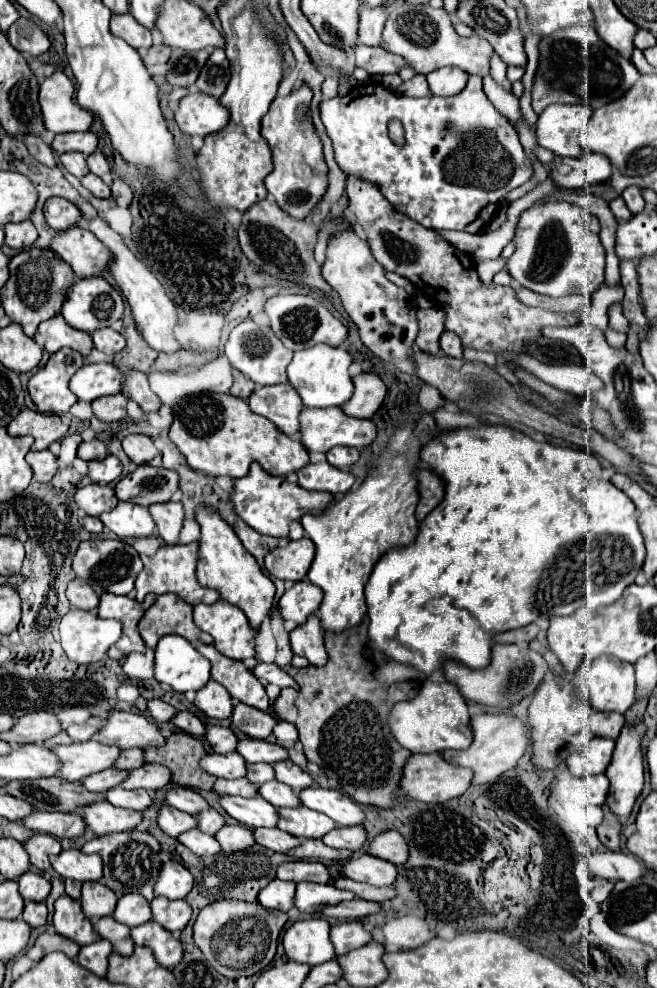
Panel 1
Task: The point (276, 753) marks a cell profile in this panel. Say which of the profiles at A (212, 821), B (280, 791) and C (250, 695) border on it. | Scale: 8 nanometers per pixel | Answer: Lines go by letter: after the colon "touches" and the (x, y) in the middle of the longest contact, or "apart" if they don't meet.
A: apart
B: apart
C: apart

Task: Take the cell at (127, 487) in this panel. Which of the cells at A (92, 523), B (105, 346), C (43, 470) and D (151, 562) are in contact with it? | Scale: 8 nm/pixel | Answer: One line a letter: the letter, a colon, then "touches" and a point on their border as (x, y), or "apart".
A: apart
B: apart
C: apart
D: apart

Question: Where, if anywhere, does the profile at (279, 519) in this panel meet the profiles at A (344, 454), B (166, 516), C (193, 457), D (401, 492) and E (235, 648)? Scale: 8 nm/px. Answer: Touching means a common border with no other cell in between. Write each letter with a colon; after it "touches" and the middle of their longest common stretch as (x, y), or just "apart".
A: apart
B: apart
C: touches (262, 468)
D: touches (318, 514)
E: apart

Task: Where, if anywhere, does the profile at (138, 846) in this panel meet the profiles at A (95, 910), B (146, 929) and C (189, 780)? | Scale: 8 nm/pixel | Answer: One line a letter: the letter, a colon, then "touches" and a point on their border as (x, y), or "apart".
A: touches (110, 888)
B: apart
C: apart

